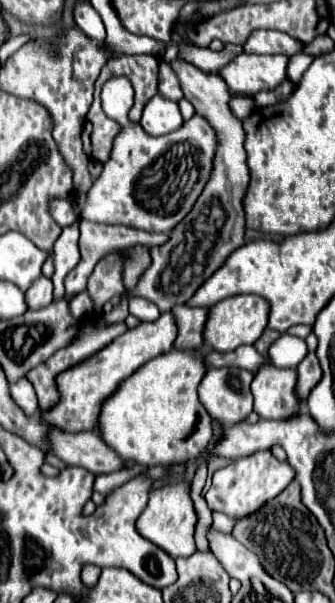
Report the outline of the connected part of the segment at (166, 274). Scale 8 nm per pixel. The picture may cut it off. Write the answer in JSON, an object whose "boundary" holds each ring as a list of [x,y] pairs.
{"boundary":[[[174,58],[170,66],[180,80],[184,98],[192,102],[196,112],[208,118],[218,132],[220,146],[214,160],[212,180],[206,184],[200,200],[194,204],[188,216],[174,226],[168,242],[150,250],[152,264],[144,272],[144,278],[140,278],[140,284],[130,292],[152,300],[162,312],[168,312],[174,304],[184,304],[196,292],[196,288],[208,276],[212,276],[212,272],[218,270],[236,248],[244,244],[244,198],[250,184],[244,150],[244,128],[242,122],[236,120],[228,110],[230,92],[224,78],[218,72],[204,72],[180,58]]]}

